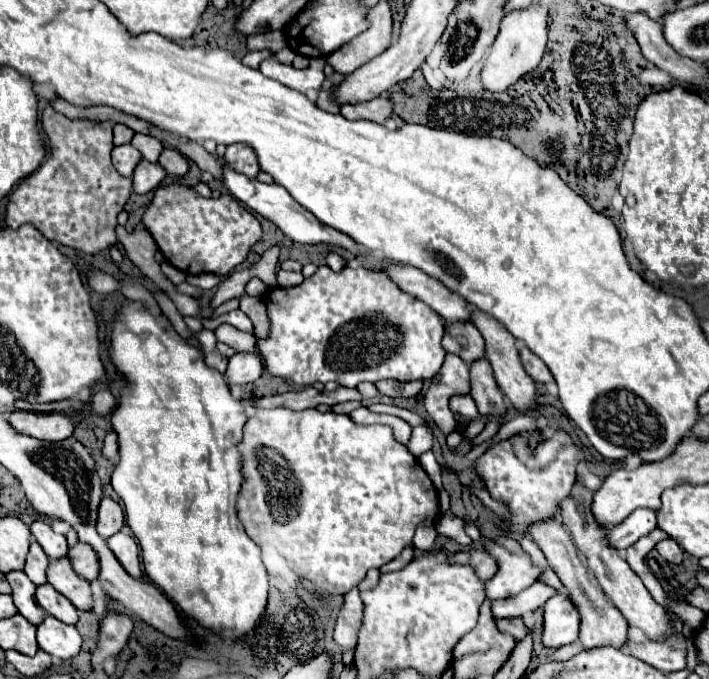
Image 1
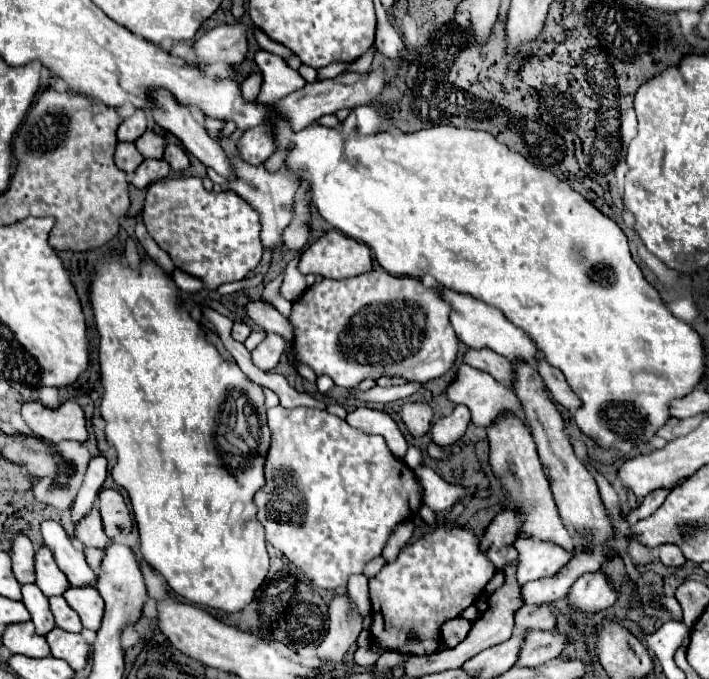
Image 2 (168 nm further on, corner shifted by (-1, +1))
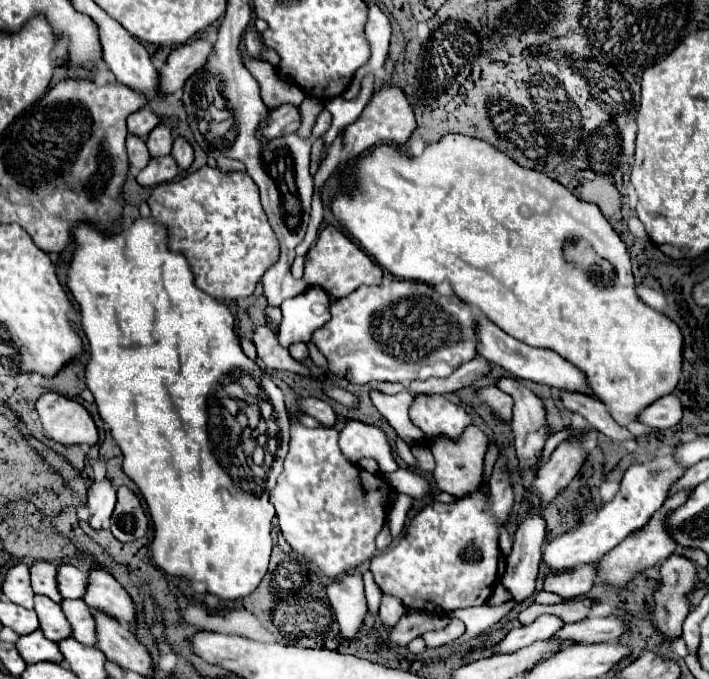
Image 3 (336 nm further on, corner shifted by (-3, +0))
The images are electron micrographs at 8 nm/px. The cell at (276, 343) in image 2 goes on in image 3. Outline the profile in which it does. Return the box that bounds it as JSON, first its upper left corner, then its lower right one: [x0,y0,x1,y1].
[278,285,330,349]

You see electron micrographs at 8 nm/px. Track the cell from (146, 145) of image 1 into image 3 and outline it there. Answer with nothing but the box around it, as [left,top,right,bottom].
[146,125,172,157]

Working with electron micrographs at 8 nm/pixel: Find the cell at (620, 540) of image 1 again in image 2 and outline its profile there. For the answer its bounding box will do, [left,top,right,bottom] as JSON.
[628,488,672,524]

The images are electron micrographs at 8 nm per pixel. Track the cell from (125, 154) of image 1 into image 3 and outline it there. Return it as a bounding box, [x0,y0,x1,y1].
[126,135,150,169]

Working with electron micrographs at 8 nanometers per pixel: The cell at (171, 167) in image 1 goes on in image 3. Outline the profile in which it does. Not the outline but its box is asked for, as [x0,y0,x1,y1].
[172,137,194,169]

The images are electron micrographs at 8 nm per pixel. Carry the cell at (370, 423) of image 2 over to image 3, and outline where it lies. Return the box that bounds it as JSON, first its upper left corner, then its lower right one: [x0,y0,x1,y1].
[340,419,398,473]

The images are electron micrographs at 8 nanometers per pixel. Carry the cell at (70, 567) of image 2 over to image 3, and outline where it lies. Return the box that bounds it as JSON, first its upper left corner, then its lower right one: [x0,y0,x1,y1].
[82,557,136,623]

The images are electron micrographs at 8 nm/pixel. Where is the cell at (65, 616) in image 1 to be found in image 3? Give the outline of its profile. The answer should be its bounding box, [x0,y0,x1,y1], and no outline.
[60,599,96,645]

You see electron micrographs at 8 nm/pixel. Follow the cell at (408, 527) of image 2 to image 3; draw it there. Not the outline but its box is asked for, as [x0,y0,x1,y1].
[388,493,412,539]

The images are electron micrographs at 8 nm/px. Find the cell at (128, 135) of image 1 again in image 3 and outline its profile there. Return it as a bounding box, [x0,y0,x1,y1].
[128,107,160,137]

